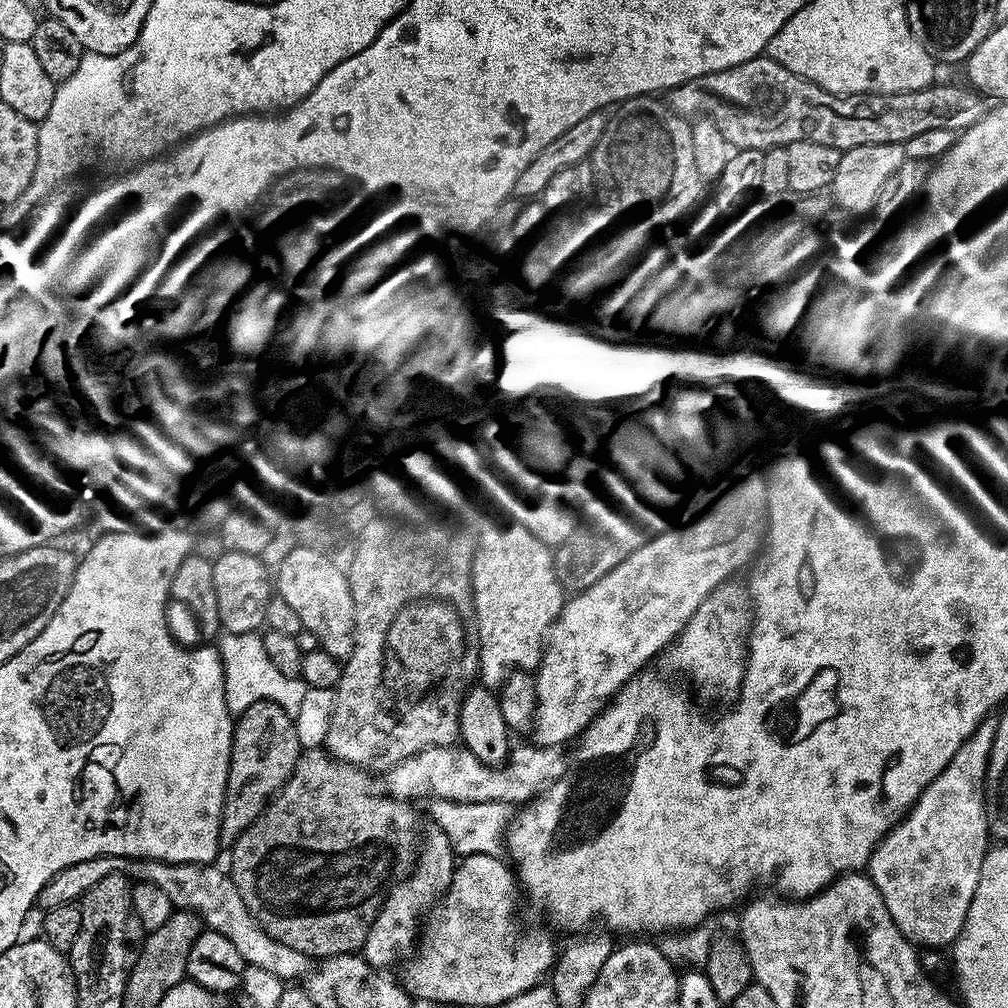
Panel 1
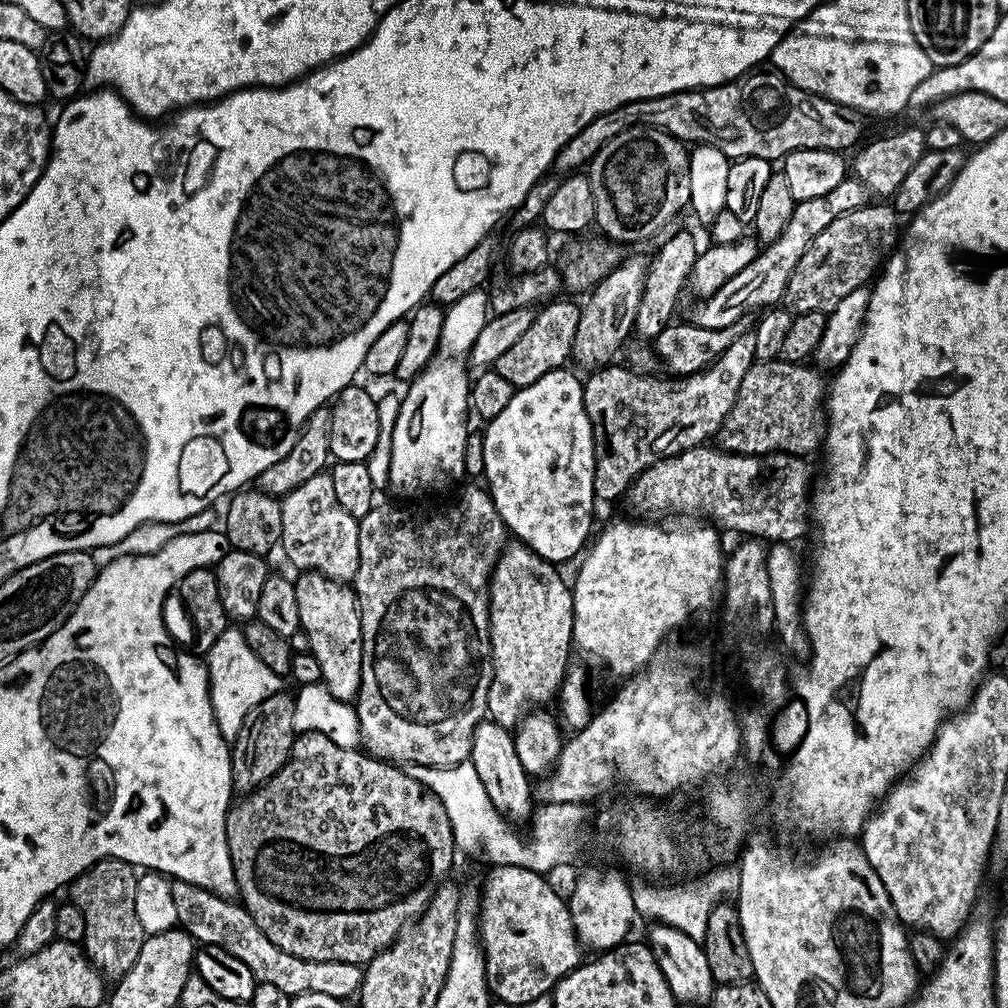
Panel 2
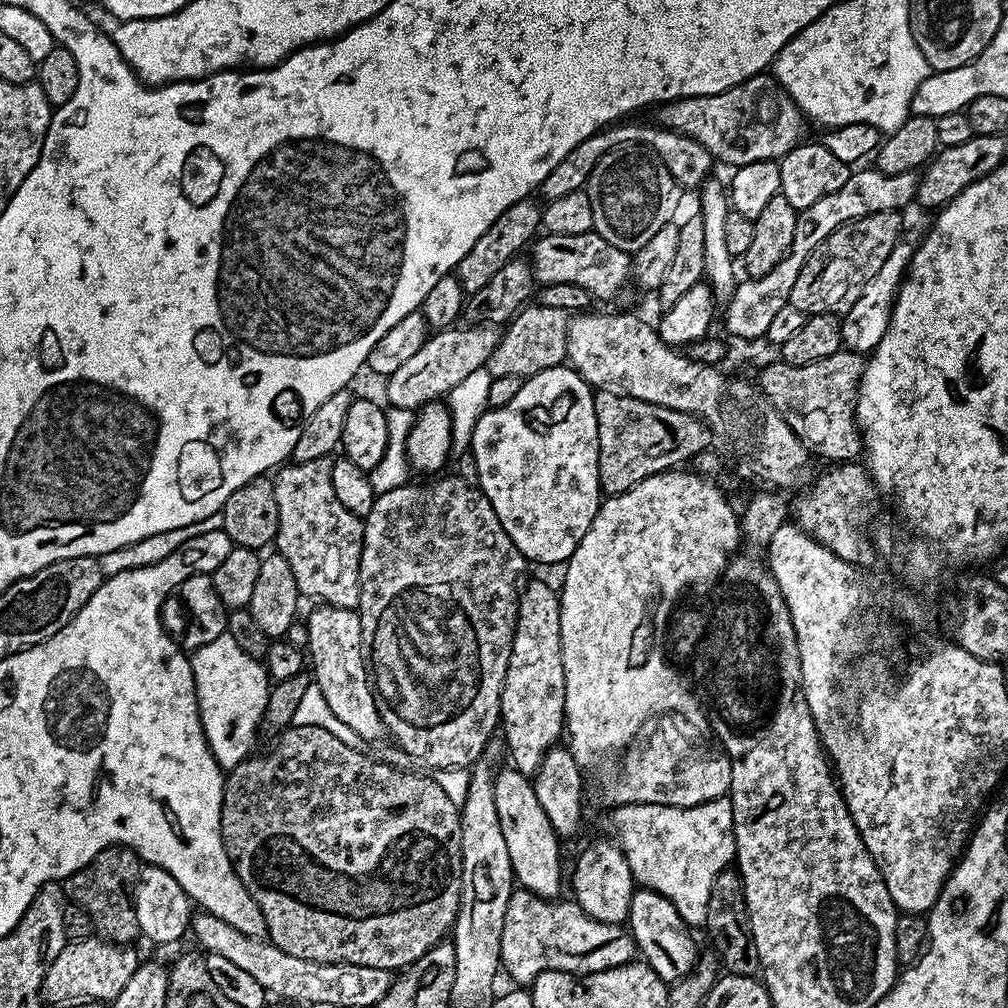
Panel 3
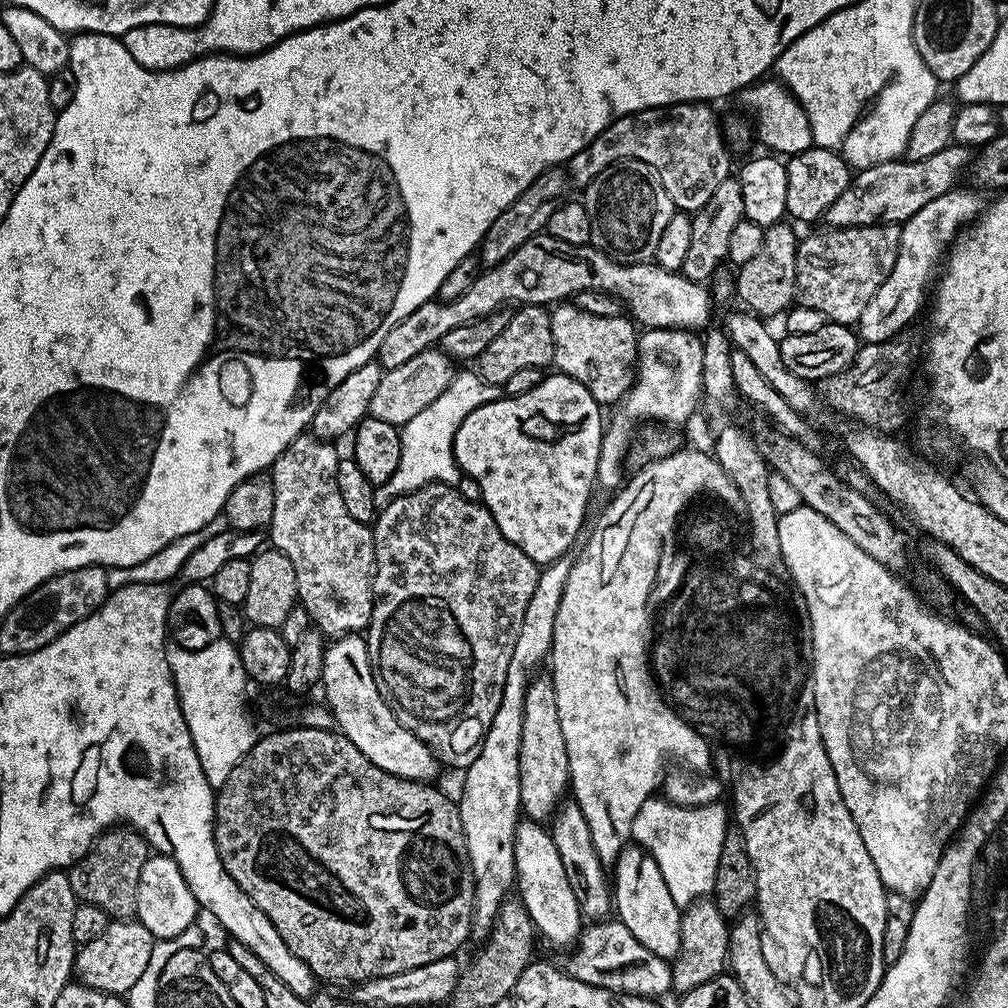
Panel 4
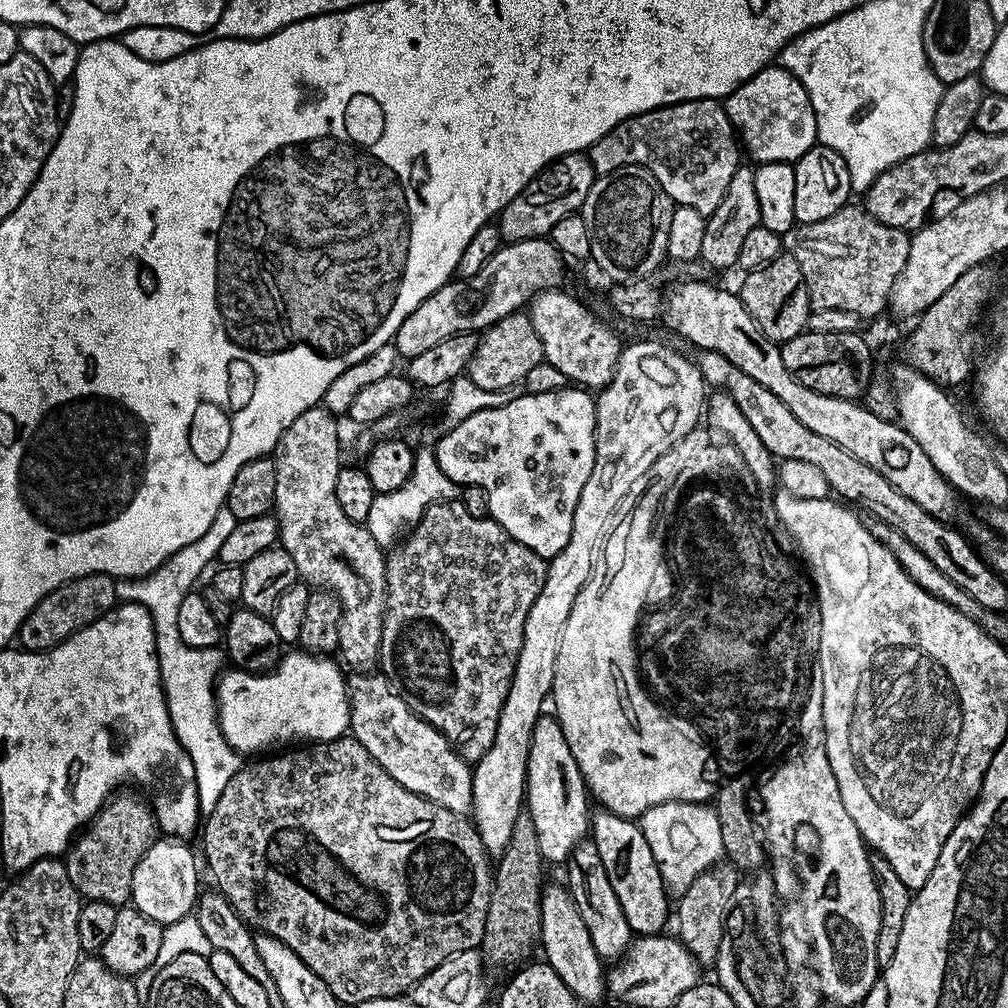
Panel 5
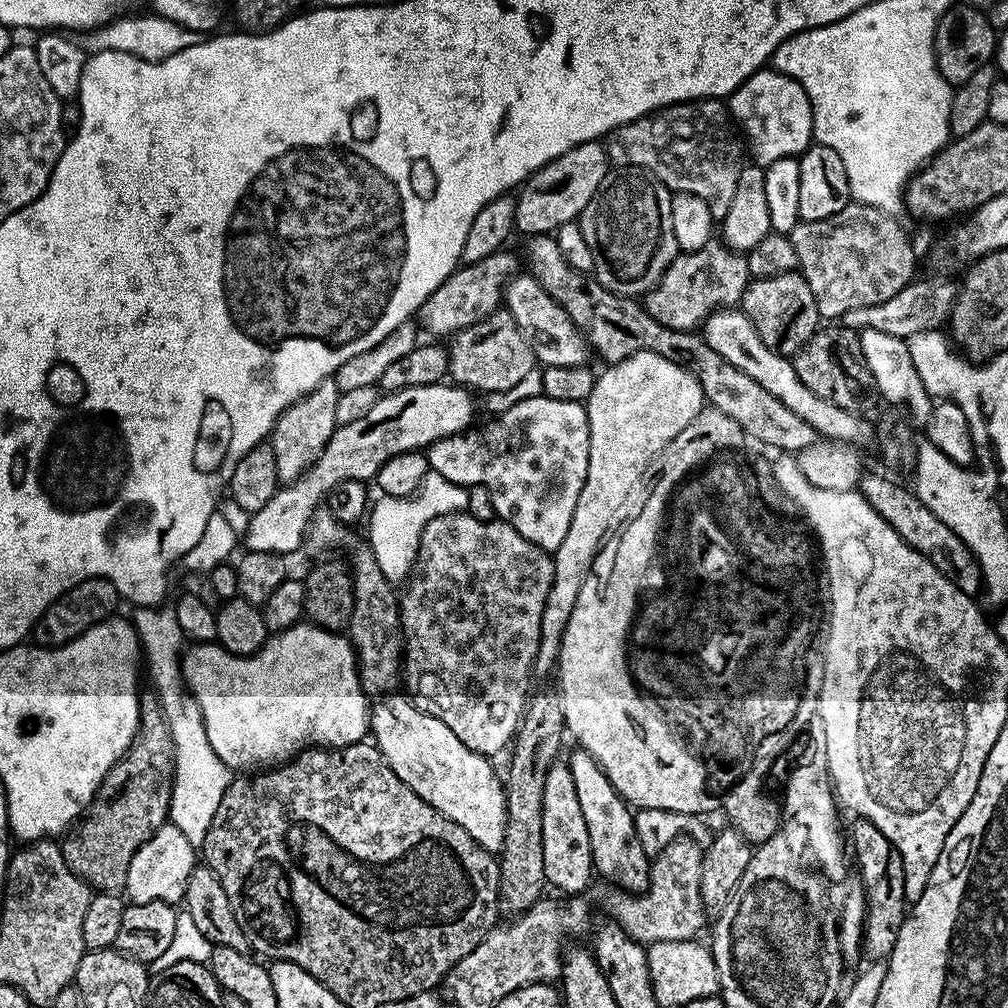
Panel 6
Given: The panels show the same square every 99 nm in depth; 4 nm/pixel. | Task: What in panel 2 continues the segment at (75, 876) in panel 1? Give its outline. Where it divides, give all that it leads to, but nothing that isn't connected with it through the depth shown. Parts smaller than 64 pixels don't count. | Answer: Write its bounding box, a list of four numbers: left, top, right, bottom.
[171,880,364,1001]

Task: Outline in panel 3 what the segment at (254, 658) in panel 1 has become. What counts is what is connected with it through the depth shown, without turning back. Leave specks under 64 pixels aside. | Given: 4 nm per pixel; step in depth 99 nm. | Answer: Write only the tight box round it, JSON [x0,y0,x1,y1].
[190,634,270,770]

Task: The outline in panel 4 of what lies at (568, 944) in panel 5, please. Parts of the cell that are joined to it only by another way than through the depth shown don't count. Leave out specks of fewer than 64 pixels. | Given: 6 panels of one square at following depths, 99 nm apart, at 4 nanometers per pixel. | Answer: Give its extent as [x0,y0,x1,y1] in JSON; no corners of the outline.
[514,818,582,944]

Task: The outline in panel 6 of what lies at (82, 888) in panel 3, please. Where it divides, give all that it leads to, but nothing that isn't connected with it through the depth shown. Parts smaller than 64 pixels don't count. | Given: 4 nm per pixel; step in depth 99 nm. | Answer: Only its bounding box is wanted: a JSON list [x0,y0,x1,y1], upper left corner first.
[60,690,174,894]

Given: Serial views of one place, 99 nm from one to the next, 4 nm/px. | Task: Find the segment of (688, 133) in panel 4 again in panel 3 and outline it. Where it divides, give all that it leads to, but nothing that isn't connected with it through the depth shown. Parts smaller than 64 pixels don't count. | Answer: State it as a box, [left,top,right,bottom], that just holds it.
[538,122,714,201]

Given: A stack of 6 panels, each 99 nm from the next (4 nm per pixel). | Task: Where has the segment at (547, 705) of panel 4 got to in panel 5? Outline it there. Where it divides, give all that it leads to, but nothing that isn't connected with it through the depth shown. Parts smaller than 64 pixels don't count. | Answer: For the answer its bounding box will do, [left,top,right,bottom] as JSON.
[526,714,589,865]

